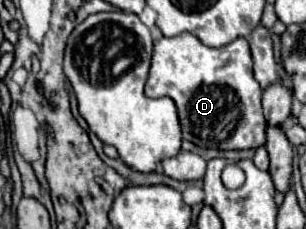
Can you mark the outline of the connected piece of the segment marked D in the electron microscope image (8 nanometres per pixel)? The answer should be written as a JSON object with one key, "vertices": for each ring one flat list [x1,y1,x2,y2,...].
{"vertices":[[192,33,162,37,154,43,152,67,144,87,152,99,170,97,176,103,182,137,210,149,258,149,266,145,266,119,262,115,262,89,252,75,252,53,244,37,212,49]]}

